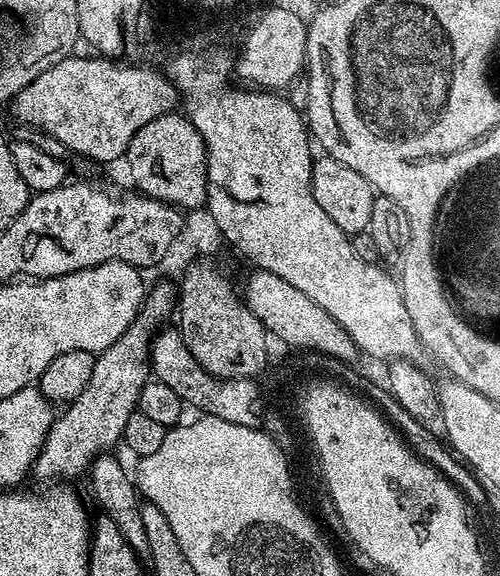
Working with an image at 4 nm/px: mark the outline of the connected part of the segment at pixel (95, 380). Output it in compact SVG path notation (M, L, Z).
M159 283L150 288L135 321L118 341L97 355L87 389L83 389L83 393L54 418L41 452L33 463L34 476L45 479L41 481L53 481L58 477L73 481L69 479L84 476L99 455L106 454L116 443L122 442L127 420L133 411L138 410L143 385L151 379L152 333L159 325L156 323L167 318L172 307L174 310L176 301L174 284L172 287L169 283Z

